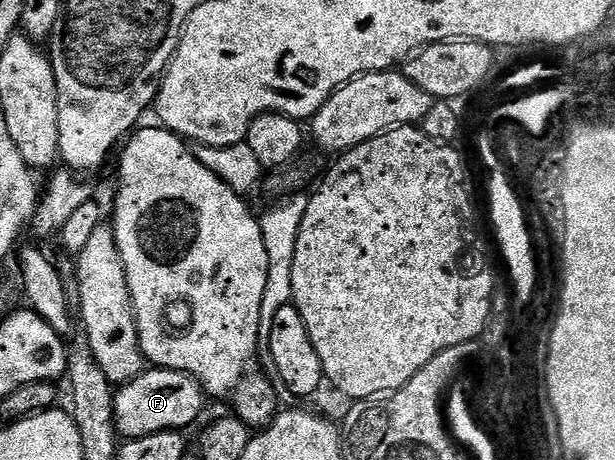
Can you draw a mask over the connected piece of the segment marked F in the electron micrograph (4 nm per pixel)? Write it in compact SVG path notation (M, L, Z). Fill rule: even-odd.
M146 369L130 383L121 384L114 396L114 422L123 440L148 437L161 431L181 432L202 415L202 386L182 371Z

